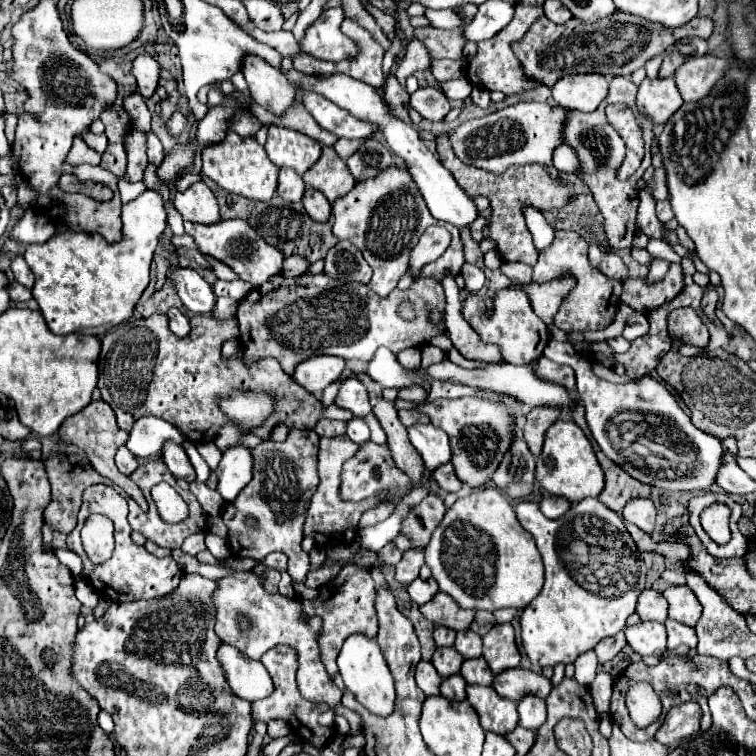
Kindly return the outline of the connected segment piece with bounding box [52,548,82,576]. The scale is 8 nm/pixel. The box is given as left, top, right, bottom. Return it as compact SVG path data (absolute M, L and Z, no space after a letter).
M55 548L52 550L60 563L67 566L73 575L81 576L82 561L80 557L69 549Z

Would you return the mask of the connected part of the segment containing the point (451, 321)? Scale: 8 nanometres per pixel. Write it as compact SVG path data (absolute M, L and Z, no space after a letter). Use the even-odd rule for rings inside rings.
M445 276L442 280L446 299L446 328L450 334L450 340L454 342L456 350L470 360L481 360L485 362L498 363L503 361L498 346L494 344L484 344L480 336L470 328L470 324L462 318L460 314L460 289L458 288L455 278Z

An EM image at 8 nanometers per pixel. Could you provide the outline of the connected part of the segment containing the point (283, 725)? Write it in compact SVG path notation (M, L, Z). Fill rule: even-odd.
M270 720L268 722L268 736L270 738L282 738L291 733L290 725L284 720Z

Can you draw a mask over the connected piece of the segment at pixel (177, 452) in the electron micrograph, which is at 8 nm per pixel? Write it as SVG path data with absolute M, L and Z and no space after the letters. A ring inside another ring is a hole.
M166 442L166 446L162 448L162 454L164 454L164 464L168 466L168 470L176 480L182 478L186 482L194 482L194 468L182 446Z

